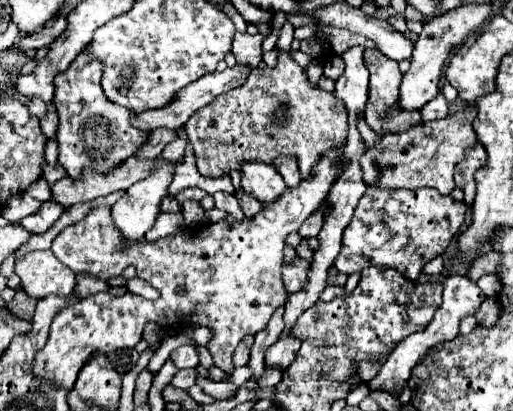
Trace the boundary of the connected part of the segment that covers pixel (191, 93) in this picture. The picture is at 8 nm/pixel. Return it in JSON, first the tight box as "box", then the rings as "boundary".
{"box":[132,64,248,130],"boundary":[[[234,64],[232,68],[226,68],[224,72],[212,72],[212,74],[204,74],[204,78],[198,78],[196,82],[188,84],[184,90],[180,90],[180,94],[176,94],[176,98],[170,102],[170,106],[162,106],[162,108],[156,108],[156,110],[146,110],[142,114],[136,114],[132,118],[132,124],[142,128],[142,130],[154,130],[154,128],[160,128],[160,126],[166,126],[166,128],[172,128],[172,130],[178,130],[180,126],[184,126],[188,122],[188,118],[200,110],[202,106],[206,106],[208,102],[212,102],[212,98],[216,98],[216,94],[224,94],[232,88],[238,88],[246,82],[248,78],[248,68],[246,66],[240,66],[240,64]]]}

